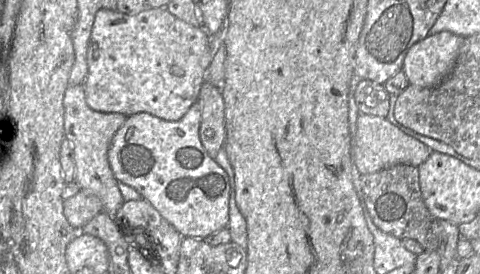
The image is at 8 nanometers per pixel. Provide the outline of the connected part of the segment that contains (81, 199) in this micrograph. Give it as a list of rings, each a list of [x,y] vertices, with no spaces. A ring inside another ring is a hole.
[[[80,190],[74,196],[64,200],[64,214],[69,223],[78,230],[102,211],[102,201],[89,191]]]

